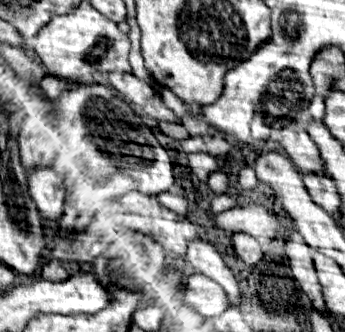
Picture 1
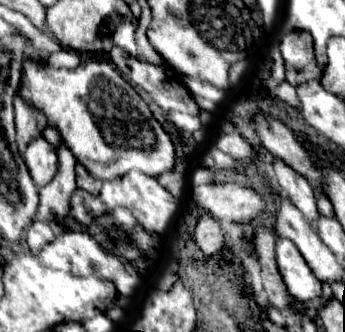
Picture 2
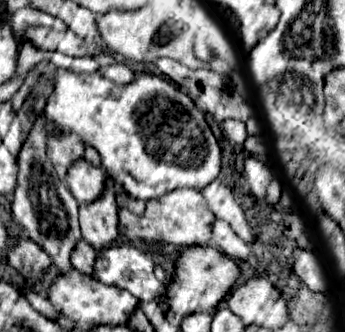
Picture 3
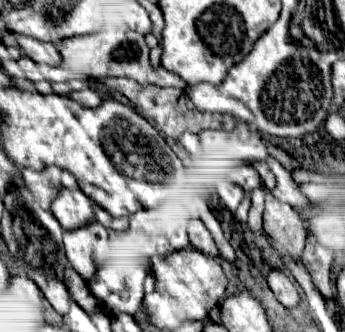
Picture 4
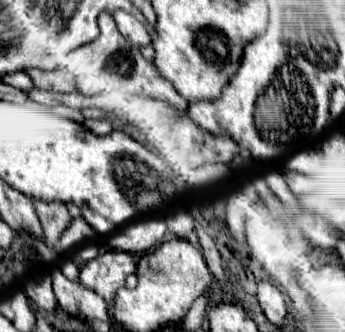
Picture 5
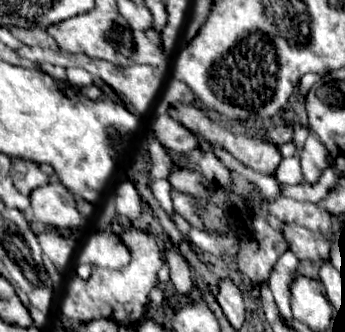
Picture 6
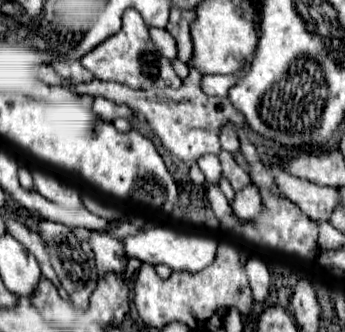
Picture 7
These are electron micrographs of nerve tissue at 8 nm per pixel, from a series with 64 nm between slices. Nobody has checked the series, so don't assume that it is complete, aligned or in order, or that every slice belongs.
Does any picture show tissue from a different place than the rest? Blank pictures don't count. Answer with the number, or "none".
none

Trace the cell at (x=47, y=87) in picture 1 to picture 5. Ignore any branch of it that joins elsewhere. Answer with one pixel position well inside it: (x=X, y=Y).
(x=98, y=127)

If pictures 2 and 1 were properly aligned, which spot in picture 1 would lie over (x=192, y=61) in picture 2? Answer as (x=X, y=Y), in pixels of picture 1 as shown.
(x=181, y=77)

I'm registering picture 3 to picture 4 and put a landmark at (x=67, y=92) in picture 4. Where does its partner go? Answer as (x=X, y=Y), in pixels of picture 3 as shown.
(x=106, y=71)

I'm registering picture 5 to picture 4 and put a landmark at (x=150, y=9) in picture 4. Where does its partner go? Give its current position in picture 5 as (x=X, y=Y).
(x=140, y=16)

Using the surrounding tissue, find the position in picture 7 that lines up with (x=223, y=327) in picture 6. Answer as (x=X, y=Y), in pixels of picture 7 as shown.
(x=294, y=319)

